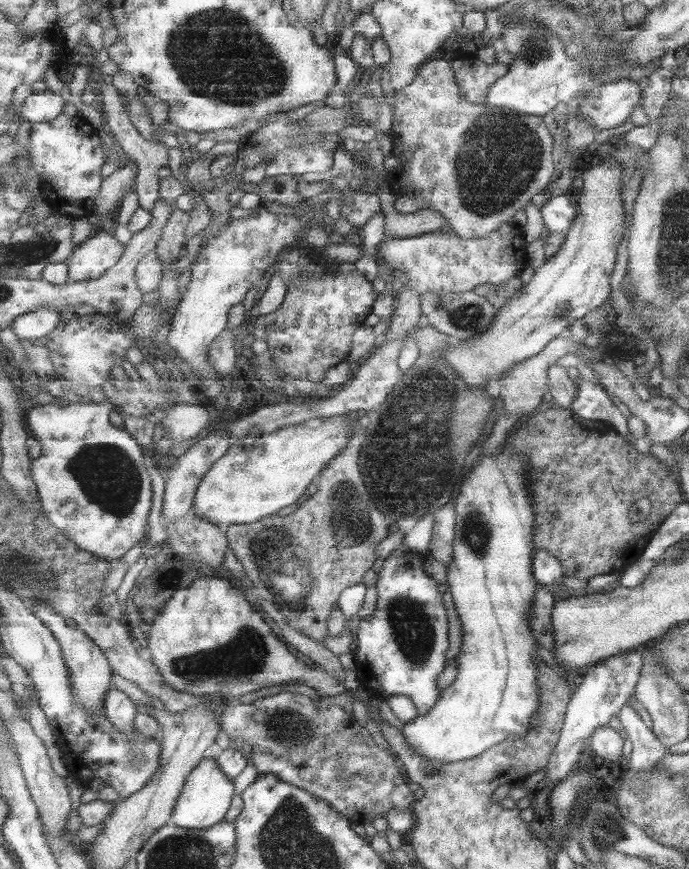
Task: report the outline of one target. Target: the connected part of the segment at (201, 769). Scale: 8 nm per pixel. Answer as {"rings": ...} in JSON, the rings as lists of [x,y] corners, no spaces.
{"rings":[[[205,758],[192,774],[177,799],[176,808],[170,818],[170,824],[182,826],[191,830],[207,830],[223,821],[229,812],[229,806],[236,794],[234,780],[231,780],[217,764],[217,760]]]}

